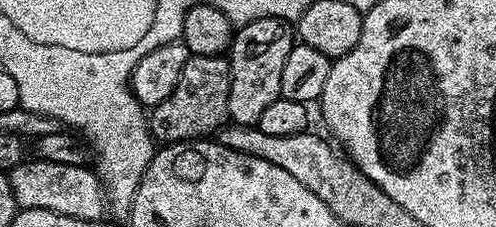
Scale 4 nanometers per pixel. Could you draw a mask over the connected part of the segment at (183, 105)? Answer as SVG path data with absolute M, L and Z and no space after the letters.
M189 55L186 66L182 66L182 74L178 78L178 86L174 86L174 94L166 98L166 102L155 105L150 112L150 131L161 145L180 144L183 140L199 140L219 133L229 123L230 110L230 66L227 55L193 56Z

